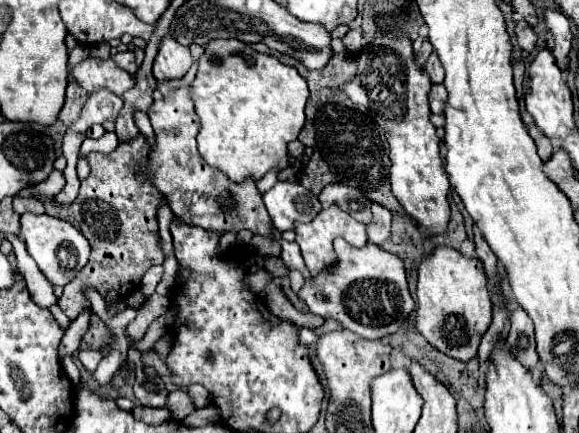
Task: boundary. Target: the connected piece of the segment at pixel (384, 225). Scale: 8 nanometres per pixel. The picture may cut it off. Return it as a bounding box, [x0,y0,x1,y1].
[367,204,391,246]

